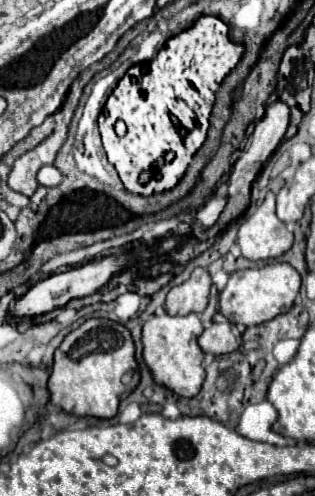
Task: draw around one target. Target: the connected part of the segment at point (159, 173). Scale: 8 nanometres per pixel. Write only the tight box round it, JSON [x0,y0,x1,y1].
[98,16,244,196]

